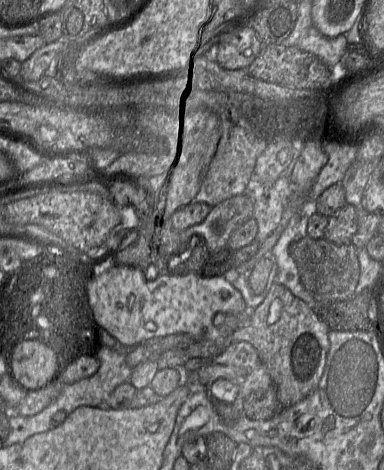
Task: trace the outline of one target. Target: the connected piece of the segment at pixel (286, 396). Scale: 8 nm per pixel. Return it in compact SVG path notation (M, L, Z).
M274 284L265 300L255 309L247 323L243 323L229 338L214 340L220 351L230 344L247 342L257 351L276 388L277 398L283 409L289 408L309 396L318 386L323 375L330 349L329 328L319 315L286 287Z

